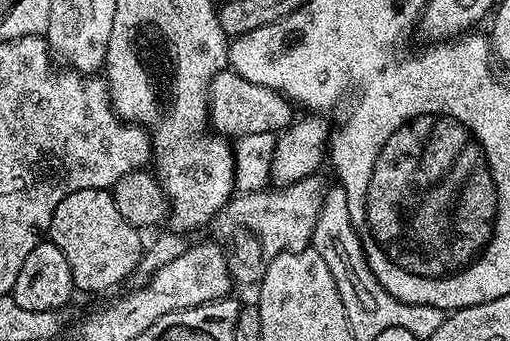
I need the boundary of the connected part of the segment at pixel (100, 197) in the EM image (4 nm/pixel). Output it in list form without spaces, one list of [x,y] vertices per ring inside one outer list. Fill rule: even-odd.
[[[79,189],[79,193],[71,193],[59,201],[51,217],[47,239],[67,257],[73,286],[78,292],[109,291],[136,272],[143,254],[141,235],[142,232],[115,209],[115,201],[108,190]]]

